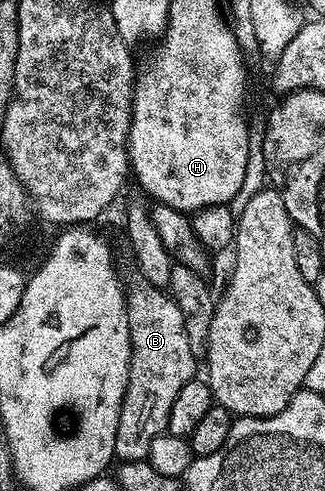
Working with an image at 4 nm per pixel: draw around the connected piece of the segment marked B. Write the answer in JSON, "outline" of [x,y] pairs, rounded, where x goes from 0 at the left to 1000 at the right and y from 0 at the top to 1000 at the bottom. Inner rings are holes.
{"outline":[[[403,582],[388,603],[388,635],[400,672],[400,758],[388,798],[375,811],[369,857],[357,866],[357,906],[351,908],[354,929],[375,939],[452,933],[468,894],[514,876],[520,841],[545,802],[603,764],[597,760],[603,727],[591,719],[591,703],[578,703],[578,678],[566,670],[566,637],[554,637],[554,621],[542,621],[532,605],[495,582],[434,582],[412,587]]]}

